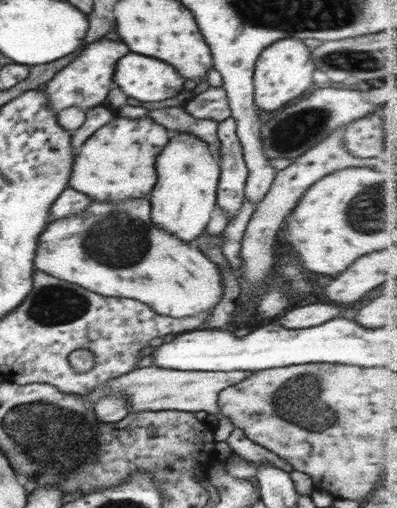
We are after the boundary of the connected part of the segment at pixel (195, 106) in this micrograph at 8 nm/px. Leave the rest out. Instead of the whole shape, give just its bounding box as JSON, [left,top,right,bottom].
[185,86,231,123]

